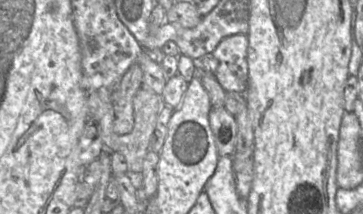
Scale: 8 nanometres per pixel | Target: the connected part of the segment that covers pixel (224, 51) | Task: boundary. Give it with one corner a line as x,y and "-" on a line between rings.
231,35
211,53
219,61
214,75
226,92
245,93
249,76
247,50
246,35

